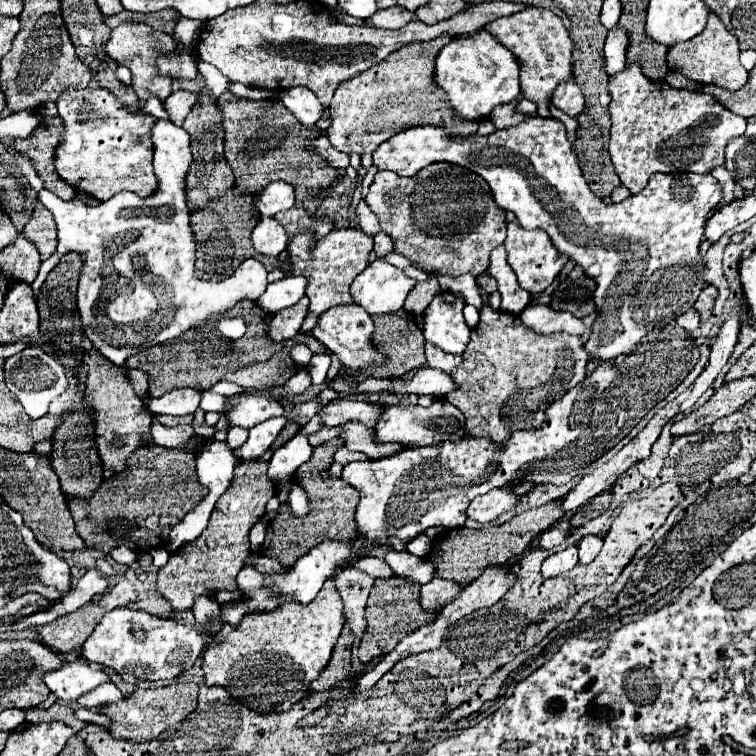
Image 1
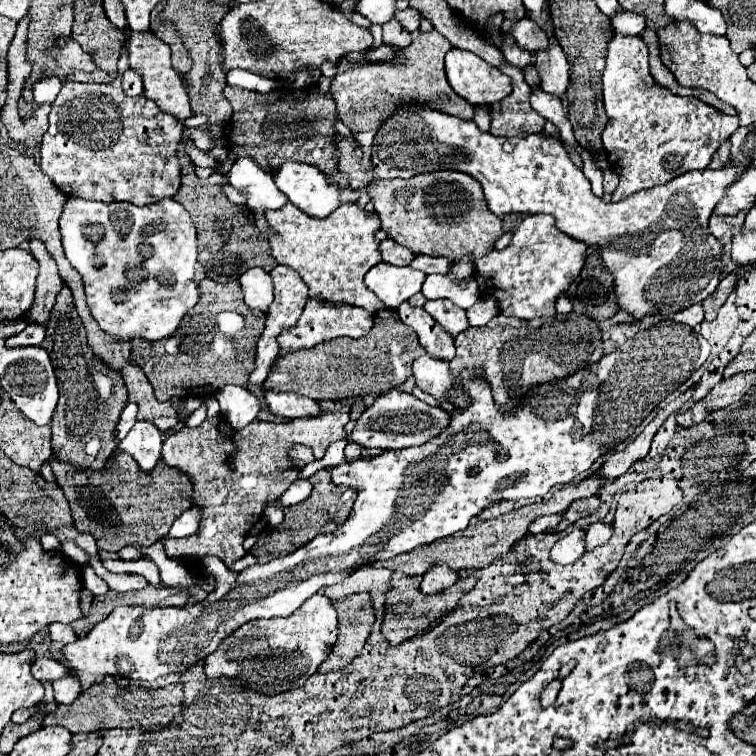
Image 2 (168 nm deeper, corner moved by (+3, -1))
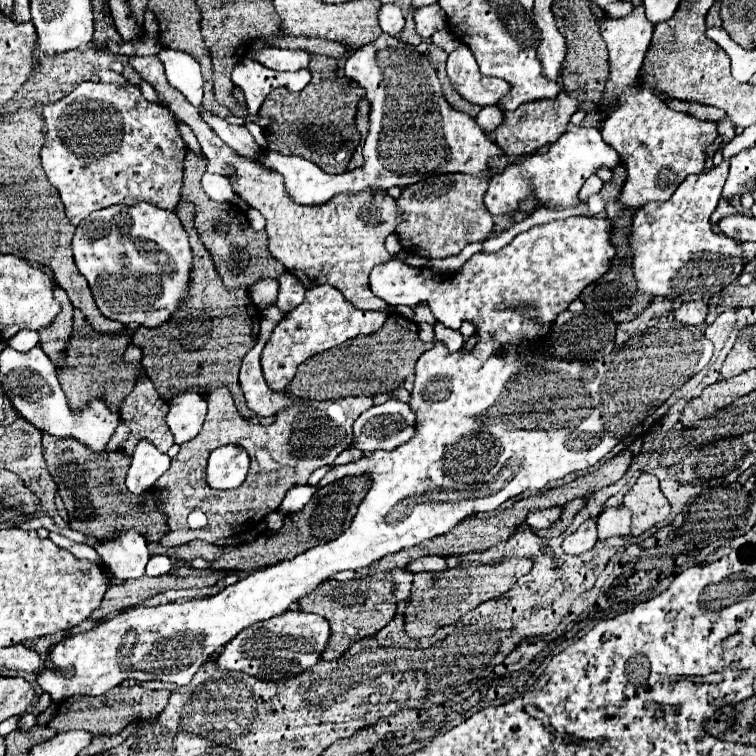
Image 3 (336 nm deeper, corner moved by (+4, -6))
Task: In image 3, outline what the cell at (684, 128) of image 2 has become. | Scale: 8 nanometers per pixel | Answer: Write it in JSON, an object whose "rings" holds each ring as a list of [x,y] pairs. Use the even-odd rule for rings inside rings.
{"rings":[[[644,6],[634,8],[624,18],[606,18],[600,32],[610,52],[610,80],[606,82],[606,92],[618,96],[616,110],[602,126],[602,138],[616,148],[628,170],[620,202],[632,208],[640,208],[652,200],[666,202],[686,176],[704,170],[704,152],[718,136],[716,124],[674,112],[656,94],[640,88],[638,76],[654,32],[654,24],[646,18]]]}

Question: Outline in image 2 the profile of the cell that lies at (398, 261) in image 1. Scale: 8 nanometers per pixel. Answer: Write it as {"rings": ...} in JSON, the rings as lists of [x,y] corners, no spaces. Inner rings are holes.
{"rings":[[[419,255],[409,263],[409,267],[419,269],[423,273],[441,273],[441,275],[449,273],[449,265],[451,263],[443,257],[425,257],[425,255]]]}

